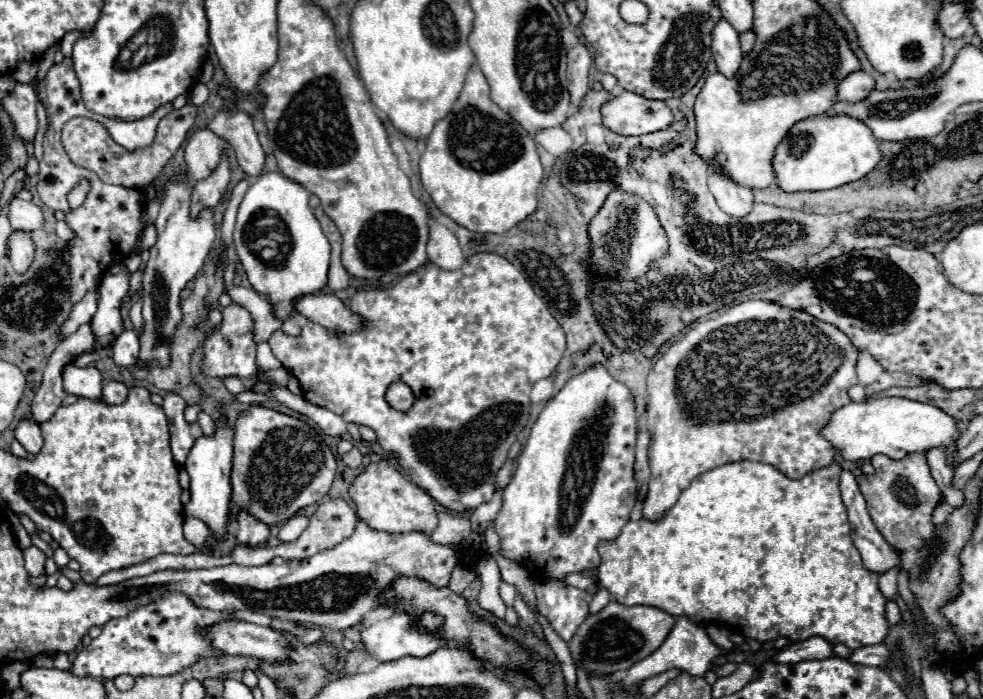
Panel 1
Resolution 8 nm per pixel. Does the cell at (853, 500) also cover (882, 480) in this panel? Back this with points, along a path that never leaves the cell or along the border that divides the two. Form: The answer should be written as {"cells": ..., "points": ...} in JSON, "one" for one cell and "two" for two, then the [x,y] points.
{"cells":"two","points":[[857,477],[860,490],[867,502],[868,512],[876,528],[891,544],[891,547],[900,554]]}

